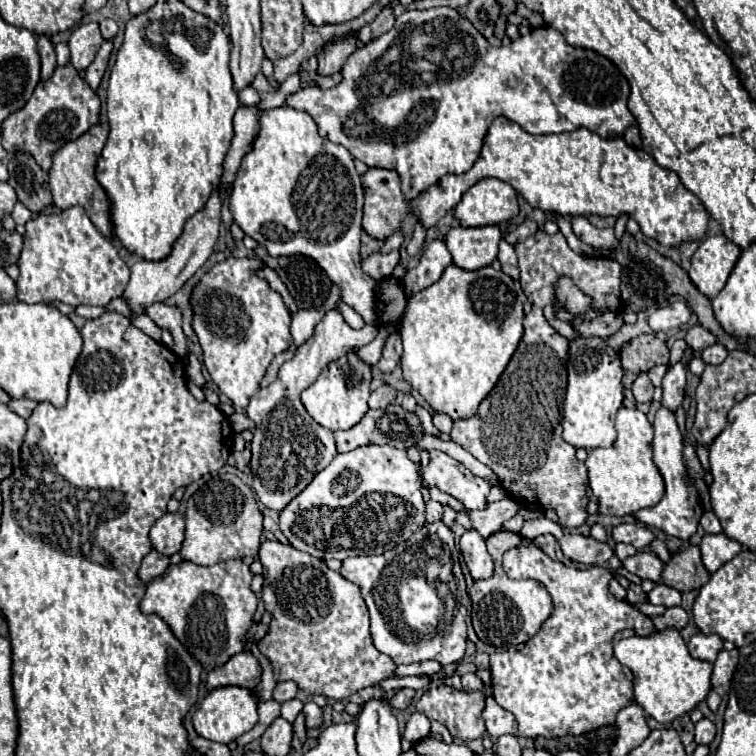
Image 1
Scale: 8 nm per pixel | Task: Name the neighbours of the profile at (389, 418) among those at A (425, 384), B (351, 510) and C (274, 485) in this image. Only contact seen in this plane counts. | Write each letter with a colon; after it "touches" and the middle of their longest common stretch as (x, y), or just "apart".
A: apart
B: touches (374, 443)
C: touches (335, 442)

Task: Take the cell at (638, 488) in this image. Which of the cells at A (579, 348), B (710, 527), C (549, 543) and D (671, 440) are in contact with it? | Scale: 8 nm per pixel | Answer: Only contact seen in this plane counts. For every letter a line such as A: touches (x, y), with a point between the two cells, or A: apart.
A: touches (615, 430)
B: apart
C: apart
D: touches (658, 471)

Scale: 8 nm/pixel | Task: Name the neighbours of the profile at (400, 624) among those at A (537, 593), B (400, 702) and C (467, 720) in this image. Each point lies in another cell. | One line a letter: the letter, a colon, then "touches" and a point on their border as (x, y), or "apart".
A: touches (469, 601)
B: apart
C: apart

